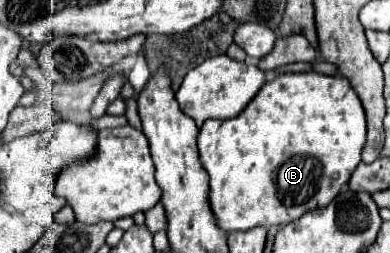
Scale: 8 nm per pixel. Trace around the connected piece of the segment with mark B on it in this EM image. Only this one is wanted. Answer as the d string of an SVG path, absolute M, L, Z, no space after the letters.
M301 72L301 74L279 74L273 78L273 82L267 82L261 92L249 102L249 106L235 118L227 120L205 120L203 128L199 130L197 136L197 150L199 150L199 160L209 174L209 206L213 210L213 216L217 220L217 226L225 232L235 232L235 230L249 230L255 226L275 226L275 224L289 224L297 220L301 214L323 208L327 206L341 190L341 186L351 178L353 170L361 162L361 148L365 144L365 112L361 106L361 100L355 96L351 84L343 76L325 76L319 72Z

